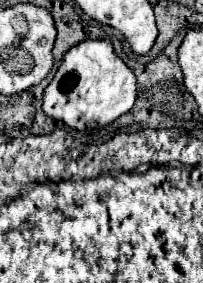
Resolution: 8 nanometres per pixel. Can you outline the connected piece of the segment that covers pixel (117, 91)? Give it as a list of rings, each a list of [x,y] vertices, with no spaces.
[[[86,40],[72,46],[62,64],[44,90],[44,112],[50,118],[62,120],[74,130],[90,131],[108,126],[122,114],[130,112],[136,102],[136,74],[126,62],[114,52],[110,40]]]

